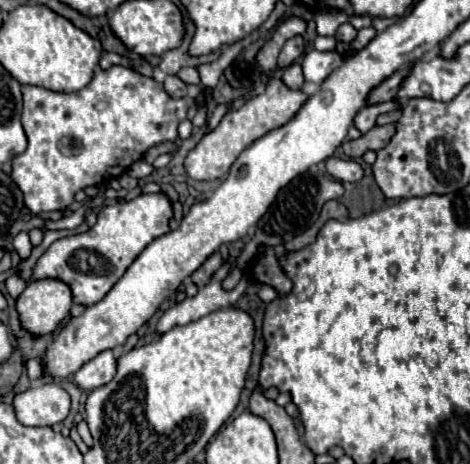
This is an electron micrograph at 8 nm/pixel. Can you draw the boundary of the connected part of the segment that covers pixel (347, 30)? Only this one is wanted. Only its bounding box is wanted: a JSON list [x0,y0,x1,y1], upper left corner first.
[335,23,357,43]

